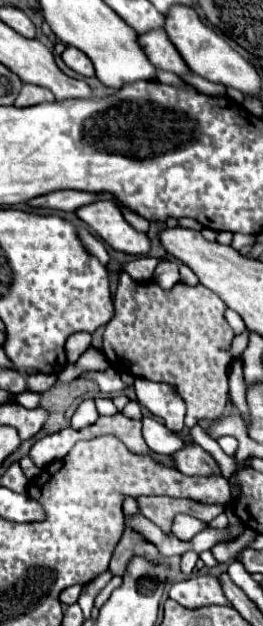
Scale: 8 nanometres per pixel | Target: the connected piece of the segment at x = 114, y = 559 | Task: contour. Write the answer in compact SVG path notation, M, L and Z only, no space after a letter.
M125 528L123 530L123 536L121 540L117 542L115 550L113 550L113 556L111 556L111 562L109 562L109 570L111 574L117 574L121 576L125 572L125 566L129 562L131 556L145 556L147 560L155 560L159 562L159 554L155 548L151 548L151 544L139 534L135 532L133 528Z

